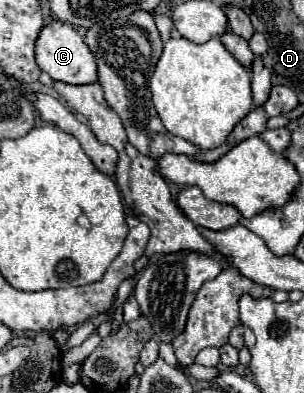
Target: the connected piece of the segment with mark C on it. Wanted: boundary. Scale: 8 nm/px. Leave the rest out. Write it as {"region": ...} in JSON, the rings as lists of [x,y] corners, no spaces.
{"region":[[[53,19],[43,25],[37,43],[35,43],[35,61],[41,71],[49,73],[55,81],[71,83],[71,85],[85,85],[85,83],[95,83],[97,81],[97,65],[95,59],[85,45],[83,37],[79,31],[75,31],[71,25]]]}

